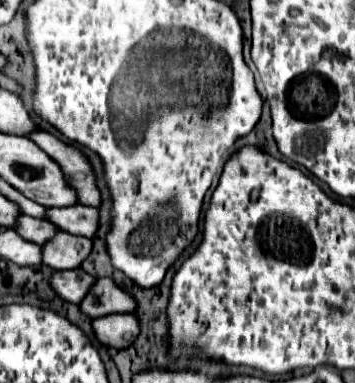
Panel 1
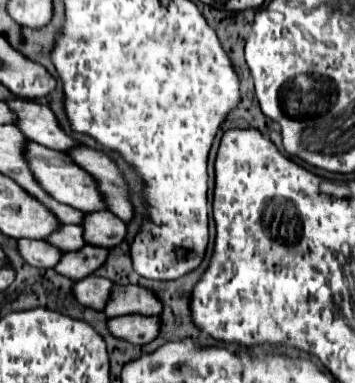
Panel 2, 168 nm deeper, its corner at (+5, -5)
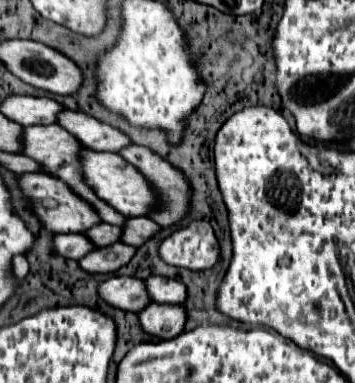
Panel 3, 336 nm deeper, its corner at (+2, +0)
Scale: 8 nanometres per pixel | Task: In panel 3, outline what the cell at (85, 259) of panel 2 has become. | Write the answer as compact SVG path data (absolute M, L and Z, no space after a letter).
M115 242L115 244L111 244L111 246L93 248L87 256L83 256L83 258L79 260L79 266L81 266L85 272L109 274L109 272L115 272L115 270L119 270L121 266L125 266L125 264L131 260L133 254L135 254L135 248L133 248L133 246Z

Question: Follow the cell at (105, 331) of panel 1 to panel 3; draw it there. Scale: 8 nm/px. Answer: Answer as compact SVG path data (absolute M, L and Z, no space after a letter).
M151 302L137 312L141 328L157 338L175 338L183 332L183 306L179 304L155 304Z

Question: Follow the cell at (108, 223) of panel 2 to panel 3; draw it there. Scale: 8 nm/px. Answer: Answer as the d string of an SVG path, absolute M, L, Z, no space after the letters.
M145 216L127 218L121 226L121 242L129 246L141 246L149 236L153 236L159 230L159 226L153 220L147 220Z

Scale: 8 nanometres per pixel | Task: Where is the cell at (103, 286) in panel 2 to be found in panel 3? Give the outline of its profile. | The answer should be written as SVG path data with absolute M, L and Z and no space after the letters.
M113 276L97 286L99 296L125 312L139 312L149 304L147 292L143 288L143 280L129 278L129 276Z

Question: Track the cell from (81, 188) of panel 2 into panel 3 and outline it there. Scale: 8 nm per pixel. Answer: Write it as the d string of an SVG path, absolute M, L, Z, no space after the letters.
M81 150L79 160L81 160L81 174L85 184L103 202L113 206L123 216L145 216L147 208L155 204L155 196L151 196L151 188L147 188L147 180L143 180L143 176L135 172L135 168L131 168L129 164L123 164L123 160L119 160L119 154Z

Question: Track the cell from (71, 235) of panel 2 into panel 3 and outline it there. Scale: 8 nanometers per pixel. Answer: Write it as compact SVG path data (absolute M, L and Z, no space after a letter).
M101 222L101 224L87 228L81 234L87 236L87 240L91 240L95 246L107 246L107 244L113 244L119 240L119 232L121 232L119 226L111 226L111 224Z

